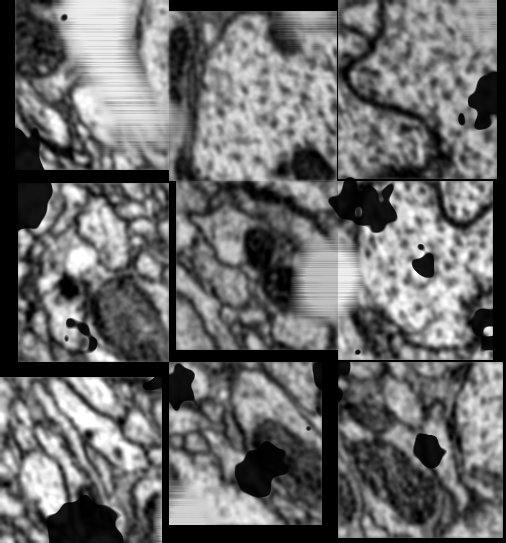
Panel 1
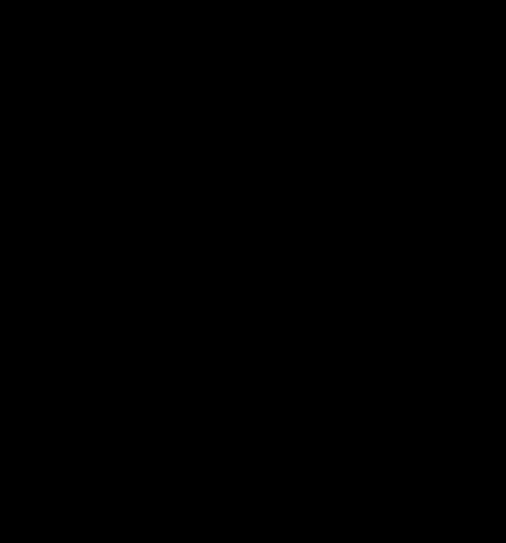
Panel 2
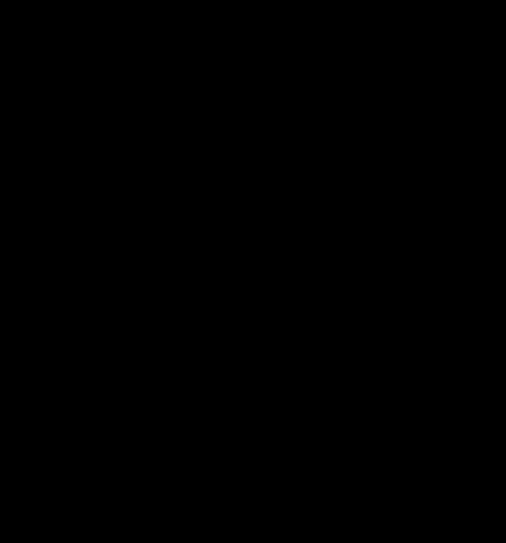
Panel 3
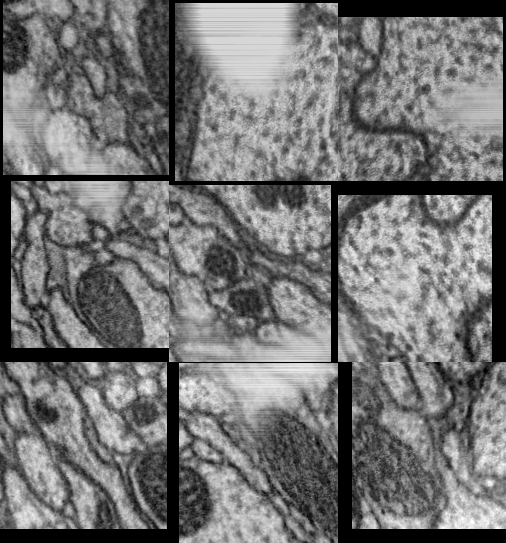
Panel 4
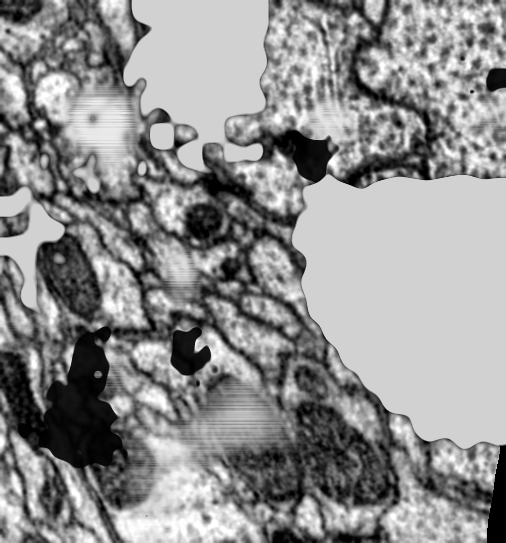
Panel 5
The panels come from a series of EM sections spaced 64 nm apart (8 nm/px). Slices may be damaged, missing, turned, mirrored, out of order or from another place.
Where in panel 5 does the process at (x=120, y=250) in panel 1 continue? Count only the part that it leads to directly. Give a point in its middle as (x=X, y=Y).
(x=34, y=177)

